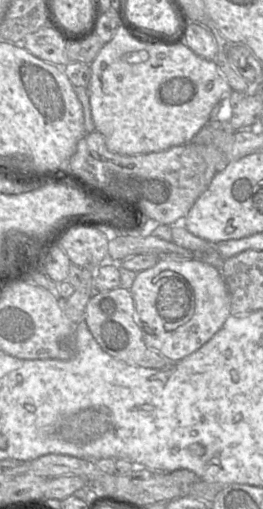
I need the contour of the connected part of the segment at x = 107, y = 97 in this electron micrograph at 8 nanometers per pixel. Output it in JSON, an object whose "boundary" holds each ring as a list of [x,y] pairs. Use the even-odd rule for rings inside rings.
{"boundary":[[[118,23],[112,39],[105,43],[89,65],[91,79],[87,86],[95,130],[105,138],[106,147],[121,155],[139,155],[165,151],[190,143],[210,121],[213,107],[233,90],[213,60],[196,55],[184,43],[176,45],[141,42]]]}

